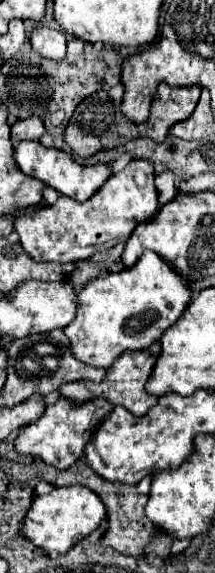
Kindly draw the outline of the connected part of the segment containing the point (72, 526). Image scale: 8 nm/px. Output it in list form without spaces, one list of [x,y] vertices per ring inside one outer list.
[[[83,485],[55,487],[51,493],[35,497],[35,501],[33,501],[23,525],[21,525],[21,531],[39,549],[43,549],[47,553],[51,553],[51,551],[65,553],[75,543],[79,543],[81,539],[89,537],[99,527],[101,519],[105,519],[105,515],[107,513],[105,513],[103,501],[91,489],[87,489]]]

